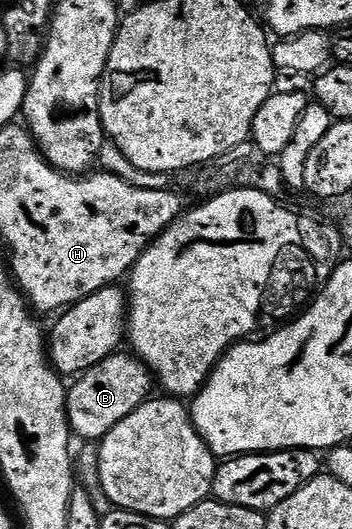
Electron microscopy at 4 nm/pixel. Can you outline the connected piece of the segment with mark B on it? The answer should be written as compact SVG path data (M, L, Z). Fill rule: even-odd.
M116 354L105 358L88 372L82 373L67 390L67 420L72 433L83 442L98 442L137 410L152 395L151 369L134 354Z

